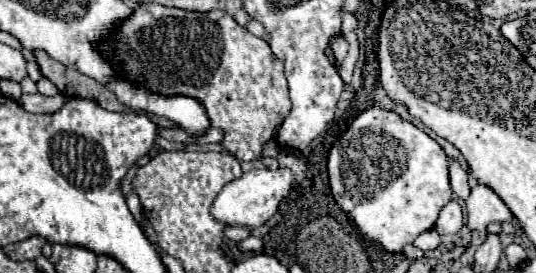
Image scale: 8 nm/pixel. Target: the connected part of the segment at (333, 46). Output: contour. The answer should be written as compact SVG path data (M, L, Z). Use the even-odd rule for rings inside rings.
M341 35L333 37L325 53L327 53L329 61L331 61L333 65L337 65L337 67L339 67L339 63L341 63L341 61L345 59L345 55L347 55L347 43L345 43L345 39L343 39Z

